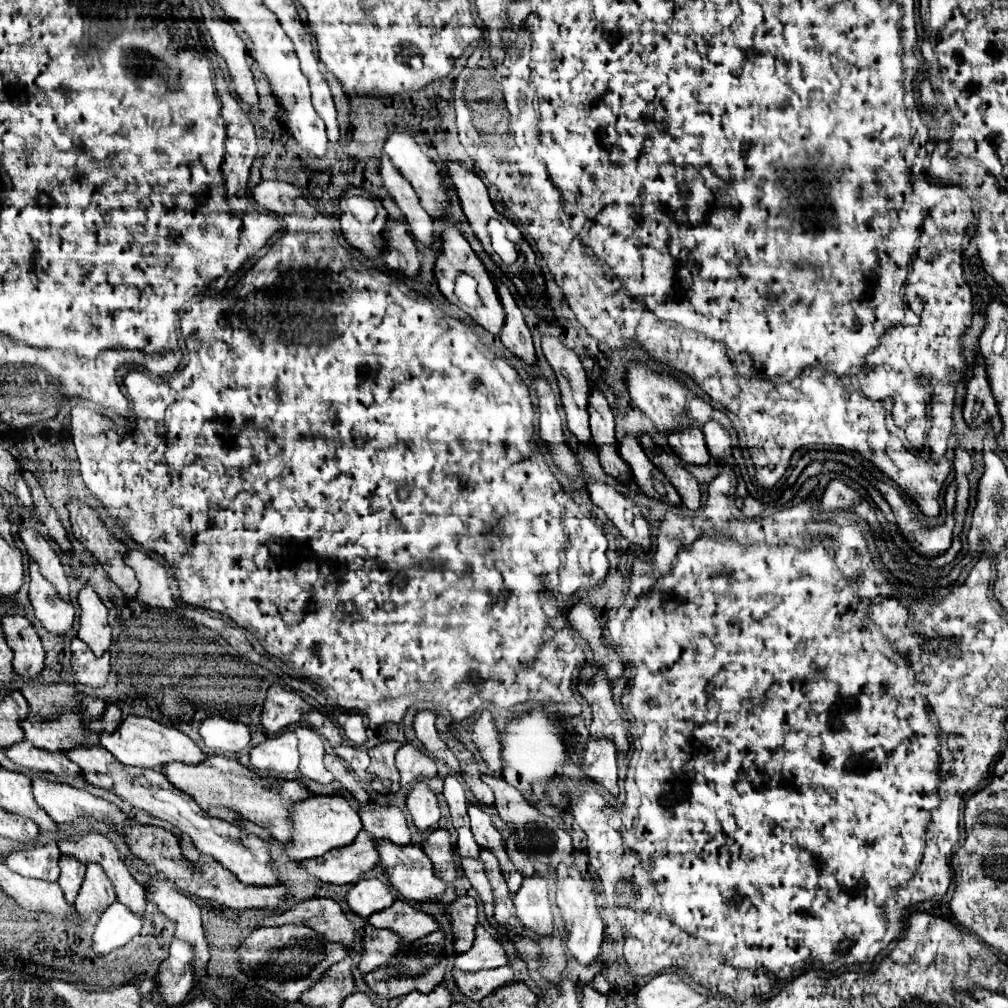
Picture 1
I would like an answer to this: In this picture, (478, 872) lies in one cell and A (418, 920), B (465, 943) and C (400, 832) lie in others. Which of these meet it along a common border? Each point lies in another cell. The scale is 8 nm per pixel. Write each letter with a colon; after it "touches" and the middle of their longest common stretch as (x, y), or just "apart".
A: apart
B: touches (480, 905)
C: apart

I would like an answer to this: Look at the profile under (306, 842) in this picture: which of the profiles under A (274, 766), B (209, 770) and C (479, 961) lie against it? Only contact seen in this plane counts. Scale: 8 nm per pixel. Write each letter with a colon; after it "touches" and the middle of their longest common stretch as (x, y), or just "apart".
A: apart
B: touches (292, 816)
C: apart

